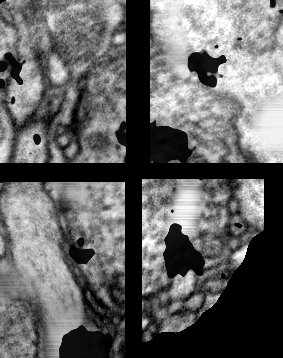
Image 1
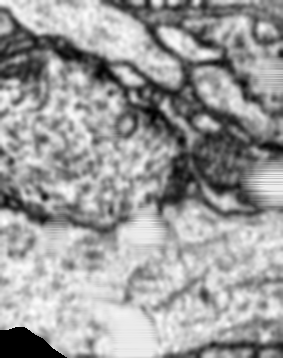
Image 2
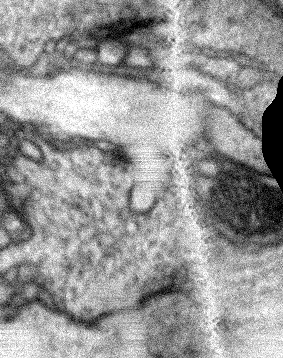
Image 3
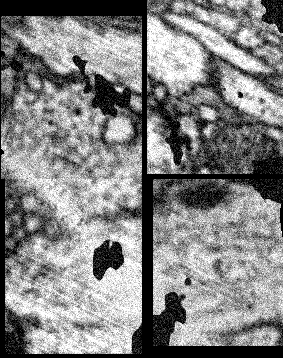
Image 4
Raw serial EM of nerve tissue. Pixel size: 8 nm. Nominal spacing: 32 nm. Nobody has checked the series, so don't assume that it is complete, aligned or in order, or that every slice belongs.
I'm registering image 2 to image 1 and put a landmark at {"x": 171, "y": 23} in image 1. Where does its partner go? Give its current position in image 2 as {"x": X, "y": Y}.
{"x": 203, "y": 226}

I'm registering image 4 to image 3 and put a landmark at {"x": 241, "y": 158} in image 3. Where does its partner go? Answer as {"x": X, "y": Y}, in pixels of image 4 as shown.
{"x": 248, "y": 108}

